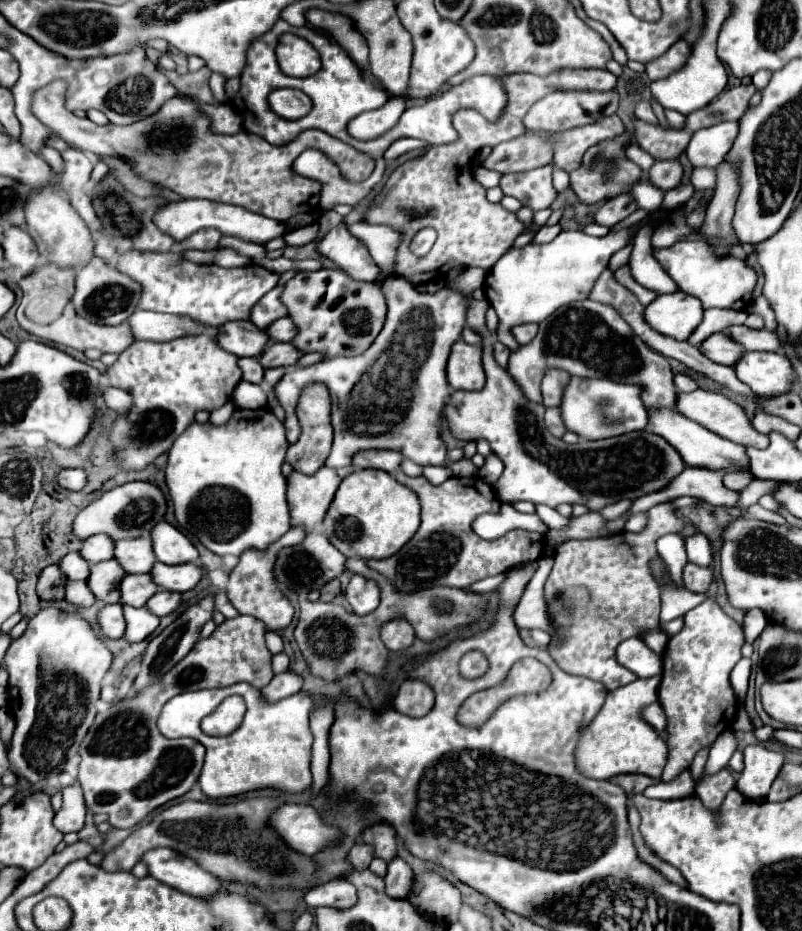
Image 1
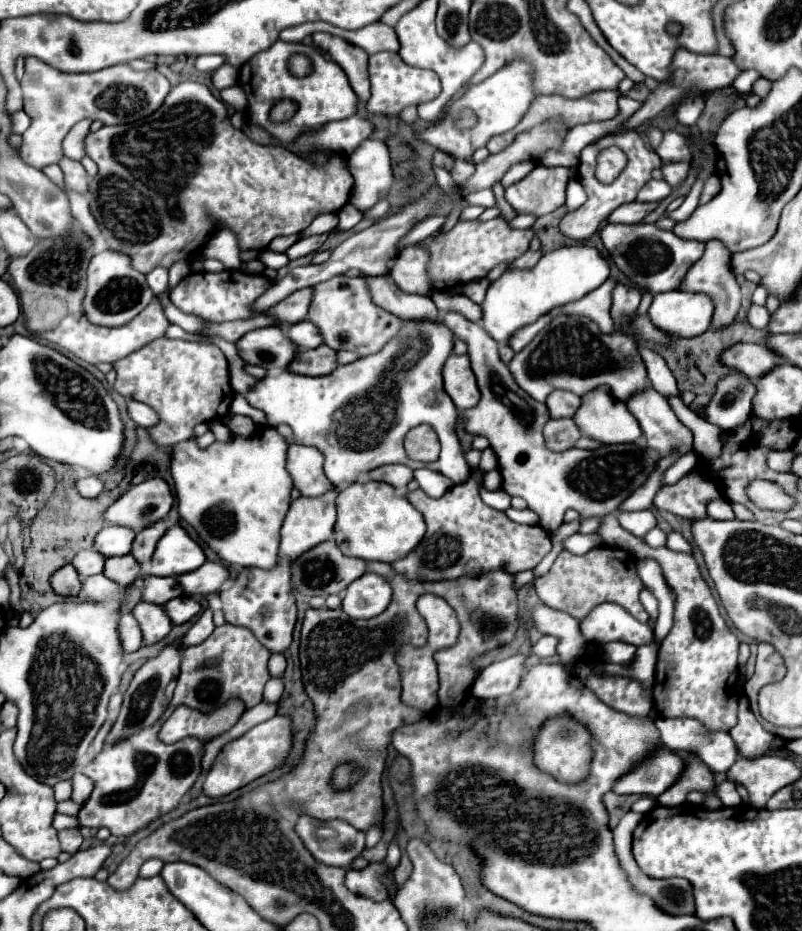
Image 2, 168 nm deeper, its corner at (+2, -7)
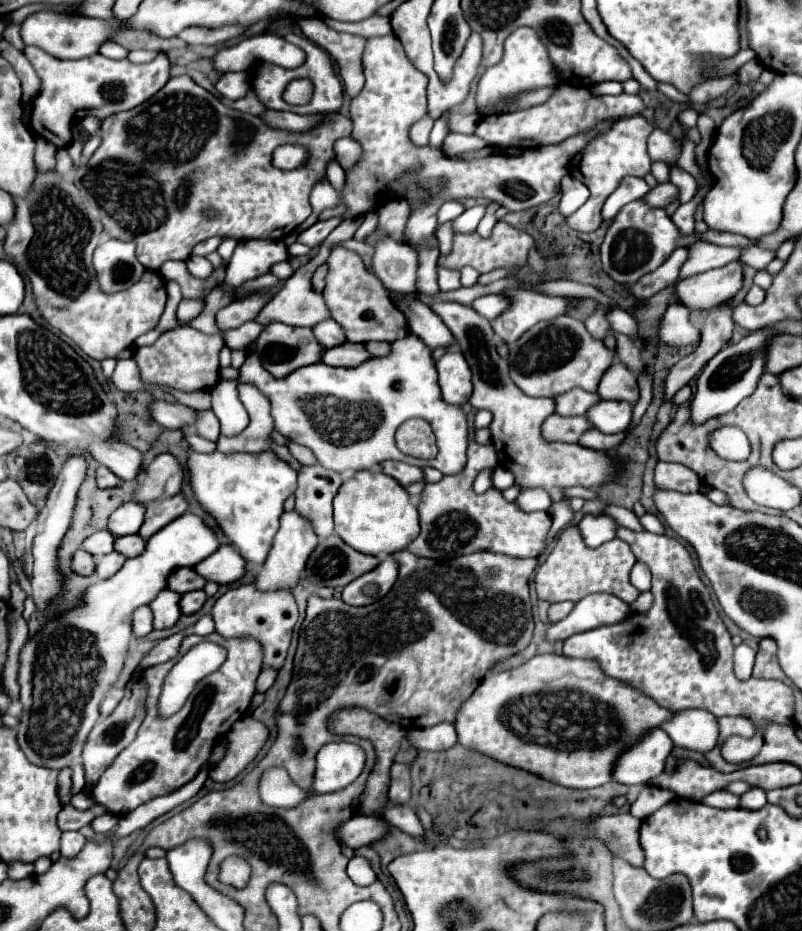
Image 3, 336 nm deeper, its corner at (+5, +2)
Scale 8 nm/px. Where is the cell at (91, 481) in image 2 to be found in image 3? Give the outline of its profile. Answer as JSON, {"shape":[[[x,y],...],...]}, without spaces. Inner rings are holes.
{"shape":[[[99,466],[99,468],[97,468],[97,484],[99,484],[101,488],[115,488],[115,486],[121,484],[121,480],[119,480],[109,468]]]}

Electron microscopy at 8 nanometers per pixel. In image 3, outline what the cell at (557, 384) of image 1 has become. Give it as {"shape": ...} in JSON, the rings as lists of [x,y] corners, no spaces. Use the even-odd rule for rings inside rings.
{"shape":[[[577,388],[577,390],[569,390],[561,396],[557,396],[555,402],[557,402],[555,412],[561,416],[585,416],[591,406],[601,402],[601,398],[599,398],[599,394]]]}

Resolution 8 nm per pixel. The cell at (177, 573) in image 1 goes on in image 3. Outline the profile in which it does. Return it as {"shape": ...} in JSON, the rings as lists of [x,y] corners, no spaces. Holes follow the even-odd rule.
{"shape":[[[227,544],[227,546],[221,546],[217,550],[217,554],[211,554],[209,558],[205,558],[205,562],[199,562],[199,566],[195,570],[205,580],[213,580],[217,584],[231,584],[231,582],[243,578],[245,566],[247,566],[247,562],[237,552],[237,548]]]}

